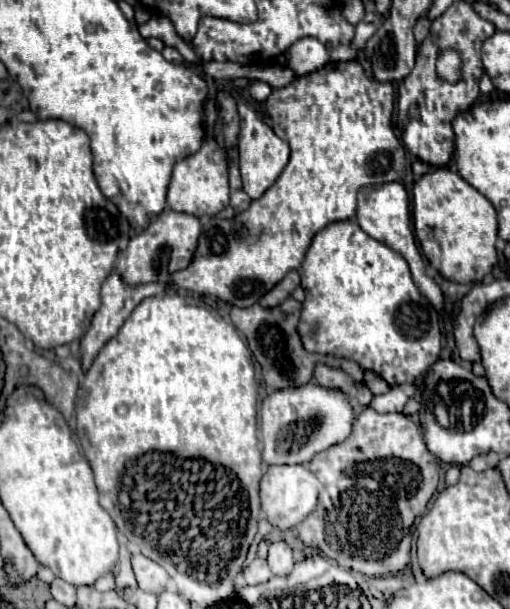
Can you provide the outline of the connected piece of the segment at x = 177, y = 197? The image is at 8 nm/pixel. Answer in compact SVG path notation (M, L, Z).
M205 138L197 154L179 160L173 168L173 176L167 192L169 208L177 212L187 212L191 216L215 216L229 204L229 184L227 184L227 160L225 152L217 146L215 138Z

